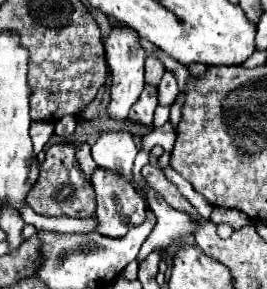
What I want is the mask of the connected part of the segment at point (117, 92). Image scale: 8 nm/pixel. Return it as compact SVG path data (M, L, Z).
M112 28L108 40L104 42L106 48L106 62L110 68L110 76L112 76L112 86L110 86L110 104L106 108L108 118L112 120L126 120L128 118L128 110L132 108L132 104L136 102L136 98L140 98L140 92L144 90L144 58L146 52L142 50L142 46L138 44L138 34L130 28Z

